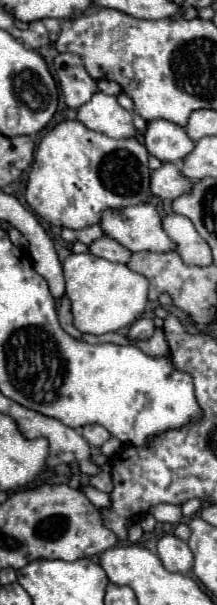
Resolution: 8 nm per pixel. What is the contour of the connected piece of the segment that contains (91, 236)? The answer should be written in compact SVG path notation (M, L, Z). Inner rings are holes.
M86 226L86 228L82 228L82 230L70 230L70 228L62 228L62 238L66 240L66 242L84 242L84 244L90 244L90 242L94 242L94 240L98 240L100 236L104 236L102 234L102 230L100 230L100 226Z

